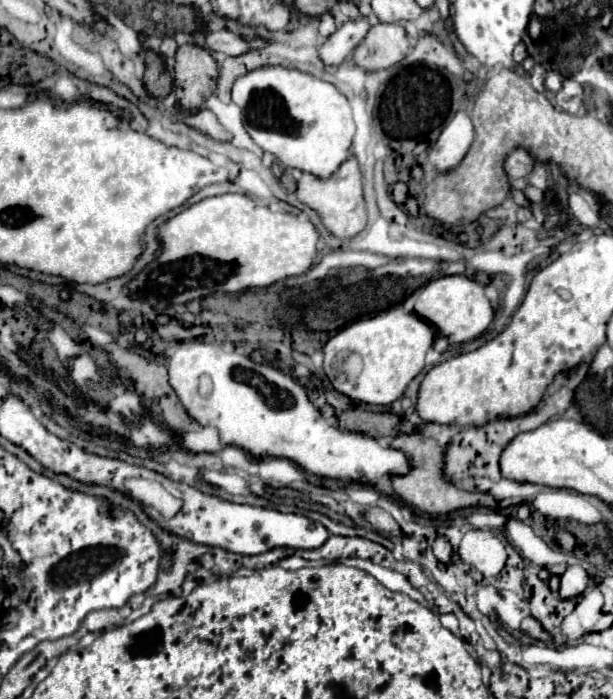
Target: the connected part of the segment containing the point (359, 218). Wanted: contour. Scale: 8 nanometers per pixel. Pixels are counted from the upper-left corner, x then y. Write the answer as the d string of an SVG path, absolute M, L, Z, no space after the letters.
M348 158L334 172L334 176L328 178L326 182L312 174L302 174L302 178L298 182L296 198L302 204L306 204L308 208L312 208L314 212L318 212L326 230L336 238L342 238L342 240L354 238L366 226L366 206L364 206L364 198L362 198L362 174L360 174L358 162L354 158Z

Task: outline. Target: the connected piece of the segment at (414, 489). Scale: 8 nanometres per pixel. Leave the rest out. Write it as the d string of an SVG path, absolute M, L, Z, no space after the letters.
M418 432L414 434L398 434L392 442L392 448L400 448L408 460L412 460L412 472L408 472L408 476L392 476L392 488L394 494L404 500L406 504L428 512L428 514L448 514L452 510L458 508L466 508L466 506L496 506L496 500L484 492L462 492L458 488L454 488L452 484L448 484L448 480L442 474L442 466L444 466L444 446L438 444L432 438L426 438Z

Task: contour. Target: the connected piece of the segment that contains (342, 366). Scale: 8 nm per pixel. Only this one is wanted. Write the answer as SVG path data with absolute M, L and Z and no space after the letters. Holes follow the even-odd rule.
M394 306L378 316L358 320L332 336L324 346L324 370L332 386L352 402L392 404L424 368L424 356L432 340L434 330L420 316L404 312L402 306ZM348 368L358 368L358 376L348 374Z

